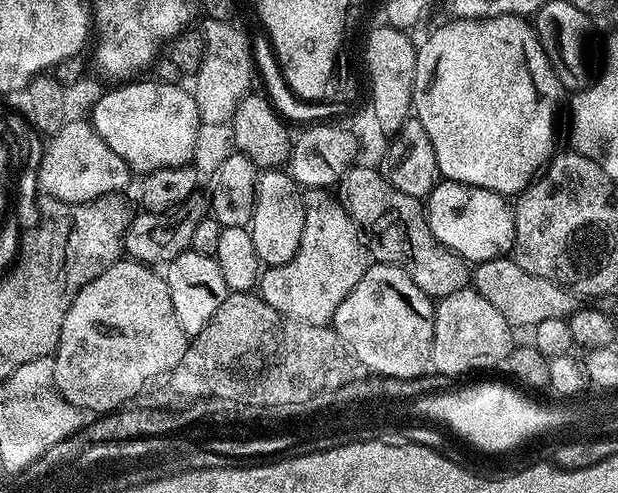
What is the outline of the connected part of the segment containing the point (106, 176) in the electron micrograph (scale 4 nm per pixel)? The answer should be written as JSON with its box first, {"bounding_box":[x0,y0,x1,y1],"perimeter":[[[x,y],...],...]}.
{"bounding_box":[39,119,132,204],"perimeter":[[[67,119],[54,135],[49,137],[45,145],[42,160],[39,163],[39,189],[45,195],[69,204],[87,204],[110,192],[121,193],[122,187],[132,179],[130,167],[122,161],[100,138],[93,123],[82,120]]]}

